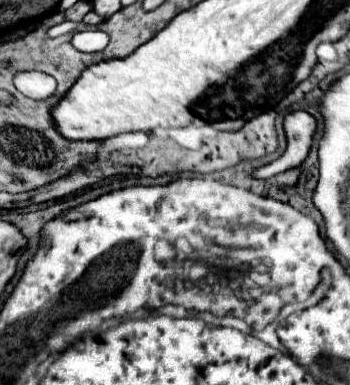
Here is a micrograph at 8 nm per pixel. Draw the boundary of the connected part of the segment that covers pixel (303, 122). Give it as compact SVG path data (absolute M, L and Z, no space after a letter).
M305 110L289 112L285 116L287 150L275 162L259 168L255 172L255 178L271 178L275 174L299 168L305 162L305 158L307 158L307 154L311 150L315 128L317 128L317 120L309 112L305 112Z

